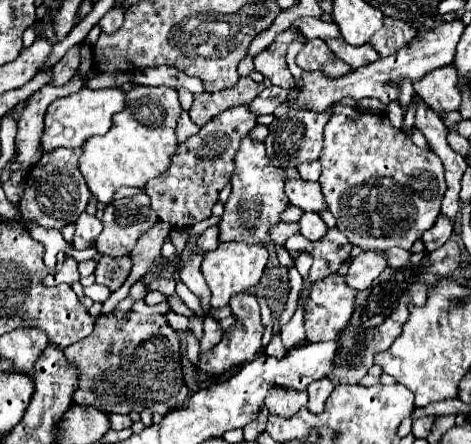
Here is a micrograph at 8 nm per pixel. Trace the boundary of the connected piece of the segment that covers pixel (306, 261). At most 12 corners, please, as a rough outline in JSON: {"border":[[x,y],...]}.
{"border":[[302,253],[295,259],[295,267],[305,282],[313,258]]}

